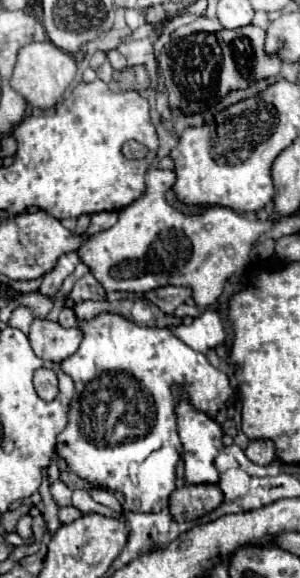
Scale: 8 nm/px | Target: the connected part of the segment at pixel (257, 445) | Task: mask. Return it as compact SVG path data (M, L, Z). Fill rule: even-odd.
M251 440L245 454L255 464L269 464L275 460L275 448L271 440Z

